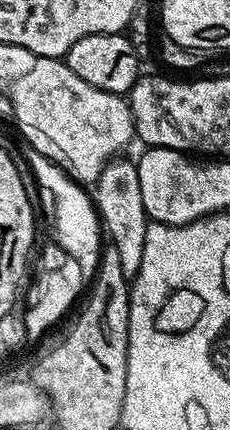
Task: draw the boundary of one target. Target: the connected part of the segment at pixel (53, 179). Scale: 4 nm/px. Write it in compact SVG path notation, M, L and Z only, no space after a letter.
M24 145L23 158L27 161L29 169L35 173L35 178L51 193L51 202L55 205L55 236L54 241L58 246L77 260L81 264L81 272L84 276L94 275L99 269L99 259L101 257L101 245L99 246L99 234L101 238L101 219L99 211L95 209L95 204L90 193L87 194L82 185L70 178L66 172L49 161L42 150L36 150L34 146Z

